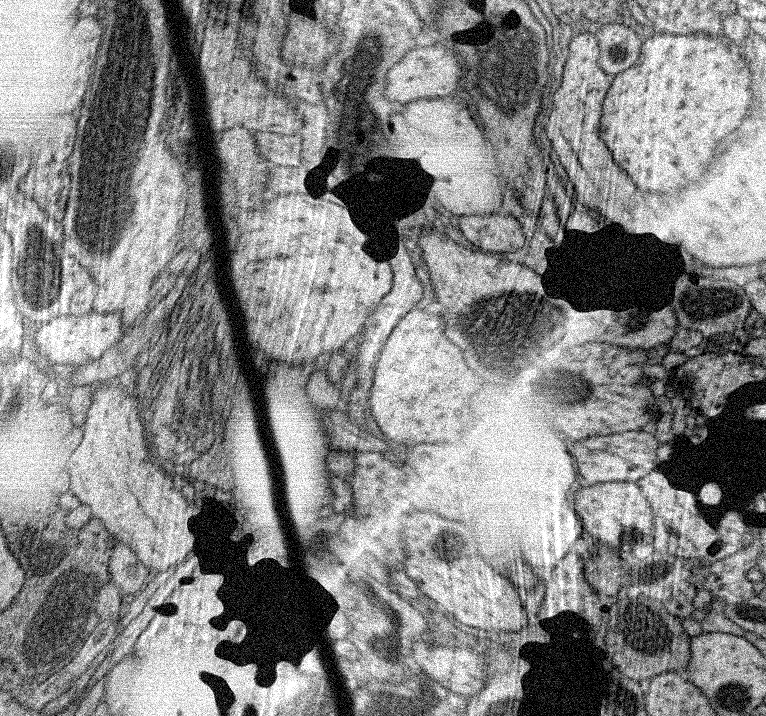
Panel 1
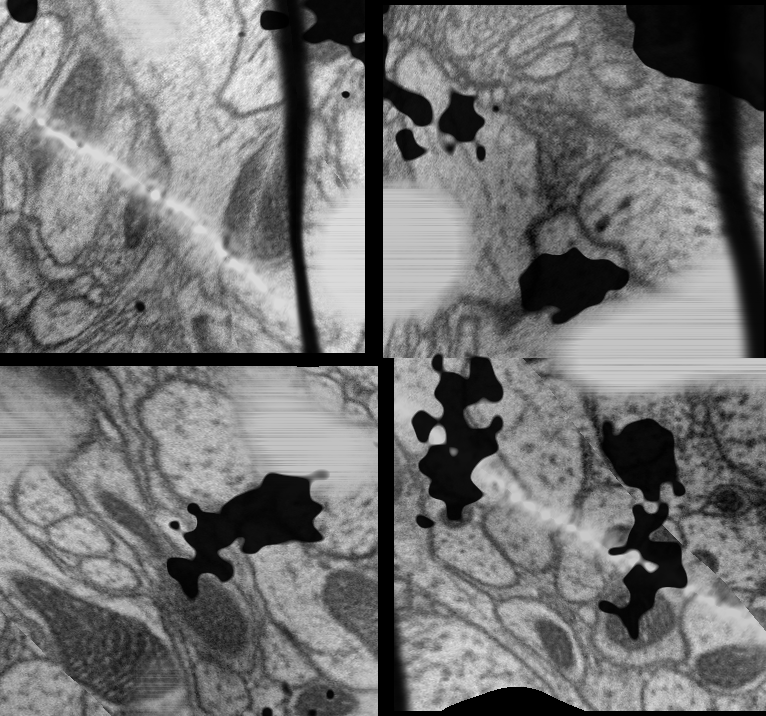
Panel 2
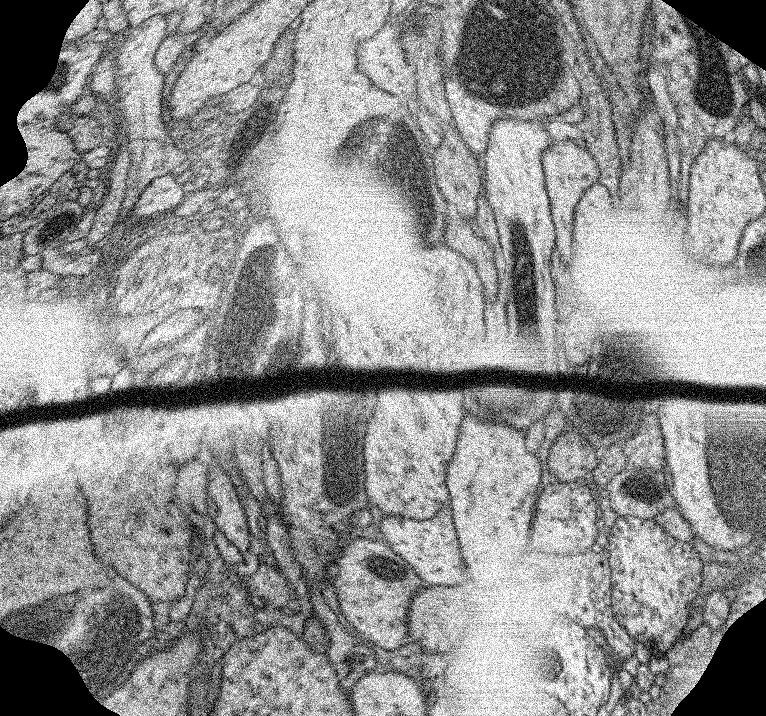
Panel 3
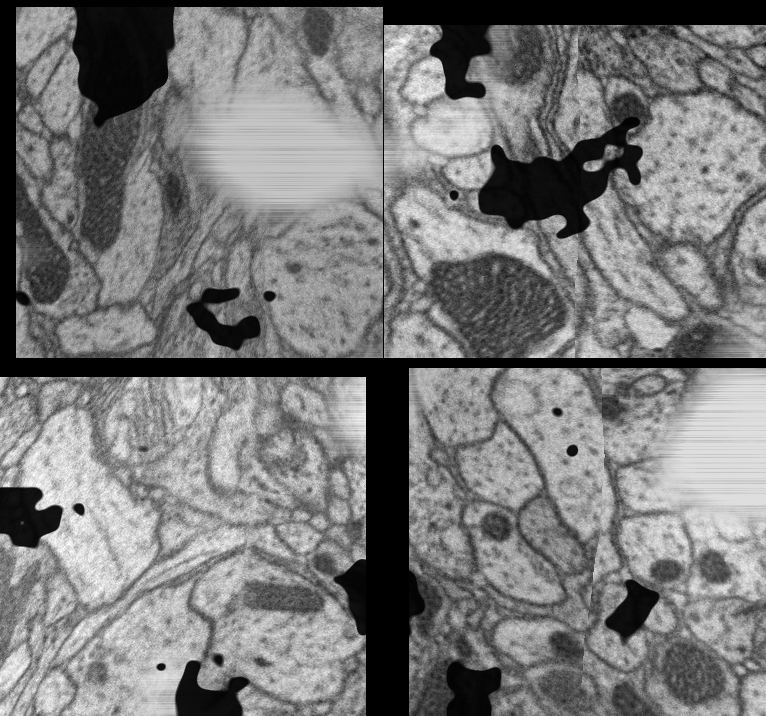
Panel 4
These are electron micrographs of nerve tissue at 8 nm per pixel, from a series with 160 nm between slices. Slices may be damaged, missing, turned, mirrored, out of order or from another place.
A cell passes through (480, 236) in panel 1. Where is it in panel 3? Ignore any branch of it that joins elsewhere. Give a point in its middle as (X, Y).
(581, 337)

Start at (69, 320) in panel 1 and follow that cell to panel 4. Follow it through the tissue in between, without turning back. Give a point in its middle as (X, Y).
(114, 330)

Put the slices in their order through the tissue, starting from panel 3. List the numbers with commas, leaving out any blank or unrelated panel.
3, 2, 4, 1

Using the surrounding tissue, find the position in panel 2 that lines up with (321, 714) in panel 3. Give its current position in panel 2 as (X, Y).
(500, 654)

